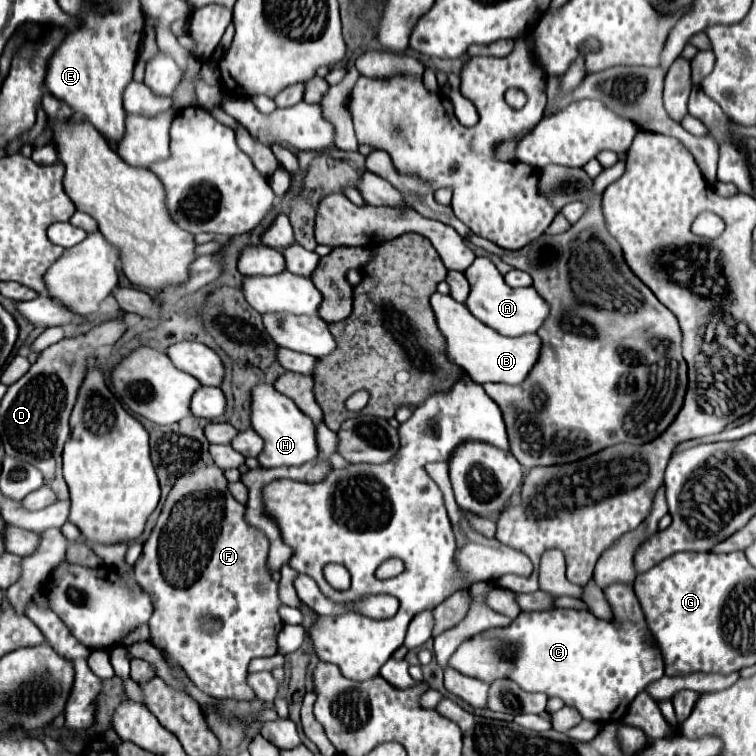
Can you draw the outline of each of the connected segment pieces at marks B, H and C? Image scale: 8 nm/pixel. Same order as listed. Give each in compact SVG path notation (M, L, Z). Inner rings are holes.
M435 292L431 296L431 306L439 322L439 330L447 338L447 356L451 362L461 366L473 382L503 382L503 384L519 384L527 378L531 366L539 360L541 354L541 338L537 334L523 334L521 338L507 338L477 320L465 304L453 300L451 296Z
M259 384L253 390L251 422L253 422L253 430L265 440L265 450L257 458L265 468L303 466L305 462L311 462L319 454L313 422L295 406L291 398L283 396L269 384Z
M619 584L609 586L605 590L605 596L611 596L613 614L619 626L607 620L599 620L585 610L553 608L543 612L521 612L507 628L491 628L481 634L475 634L473 638L467 638L449 658L447 666L465 676L473 676L489 684L499 678L509 678L527 692L559 696L567 706L577 708L581 716L589 722L619 722L627 714L627 708L633 702L633 698L639 692L643 692L651 682L663 676L663 658L659 650L647 642L649 628L633 588L623 586L621 590L617 586ZM619 596L629 596L629 602L625 602Z

